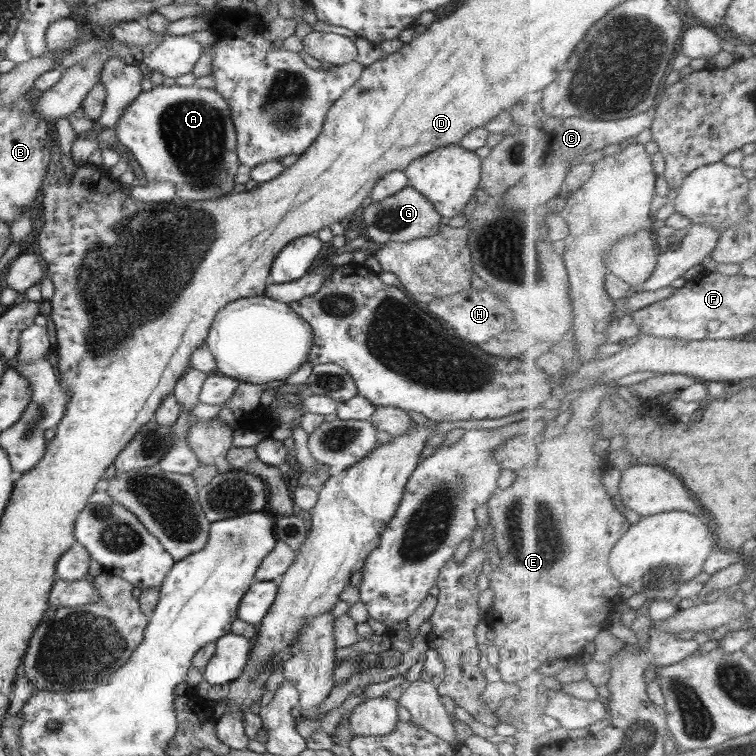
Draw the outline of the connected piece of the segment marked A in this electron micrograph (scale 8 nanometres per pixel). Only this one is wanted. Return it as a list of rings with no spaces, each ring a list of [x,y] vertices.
[[[196,84],[191,87],[154,86],[150,91],[140,92],[134,102],[122,110],[113,129],[117,141],[132,152],[143,168],[147,182],[172,182],[176,186],[176,197],[182,200],[214,200],[232,193],[235,185],[233,176],[243,169],[236,153],[237,134],[228,102],[213,88],[205,89]]]

